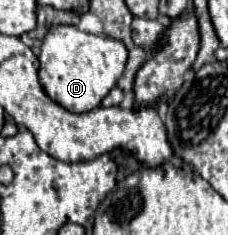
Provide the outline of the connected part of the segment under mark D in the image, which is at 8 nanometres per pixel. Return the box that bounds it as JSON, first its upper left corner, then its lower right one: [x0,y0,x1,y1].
[38,26,126,112]

